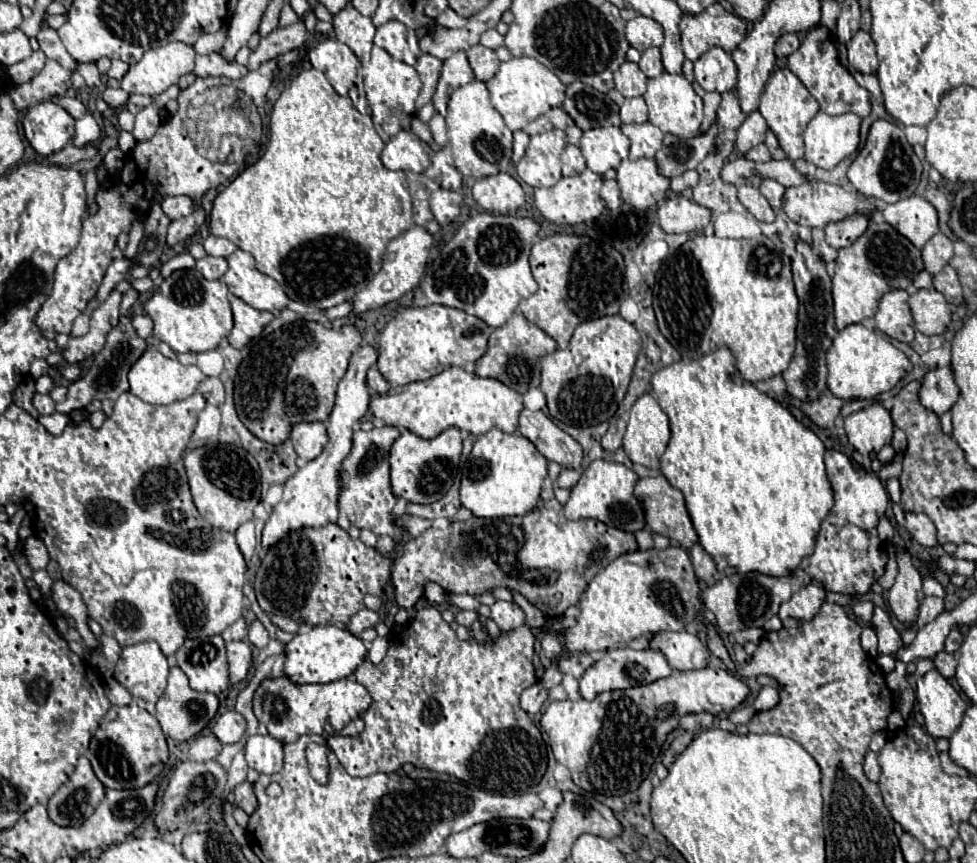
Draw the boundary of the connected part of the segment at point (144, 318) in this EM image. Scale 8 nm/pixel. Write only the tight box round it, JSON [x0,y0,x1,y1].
[132,313,152,337]

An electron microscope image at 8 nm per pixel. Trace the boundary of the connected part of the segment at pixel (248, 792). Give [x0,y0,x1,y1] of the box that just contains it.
[234,781,258,815]

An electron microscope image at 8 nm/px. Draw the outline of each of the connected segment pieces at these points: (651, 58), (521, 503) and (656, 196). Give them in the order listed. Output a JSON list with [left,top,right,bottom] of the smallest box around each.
[[638,47,664,77],[460,429,548,517],[616,159,670,211]]

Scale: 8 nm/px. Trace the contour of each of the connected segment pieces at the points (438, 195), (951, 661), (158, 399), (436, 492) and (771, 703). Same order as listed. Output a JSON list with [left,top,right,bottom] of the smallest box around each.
[[430,189,462,227],[934,653,956,679],[128,349,204,405],[390,427,462,505],[754,687,780,711]]

